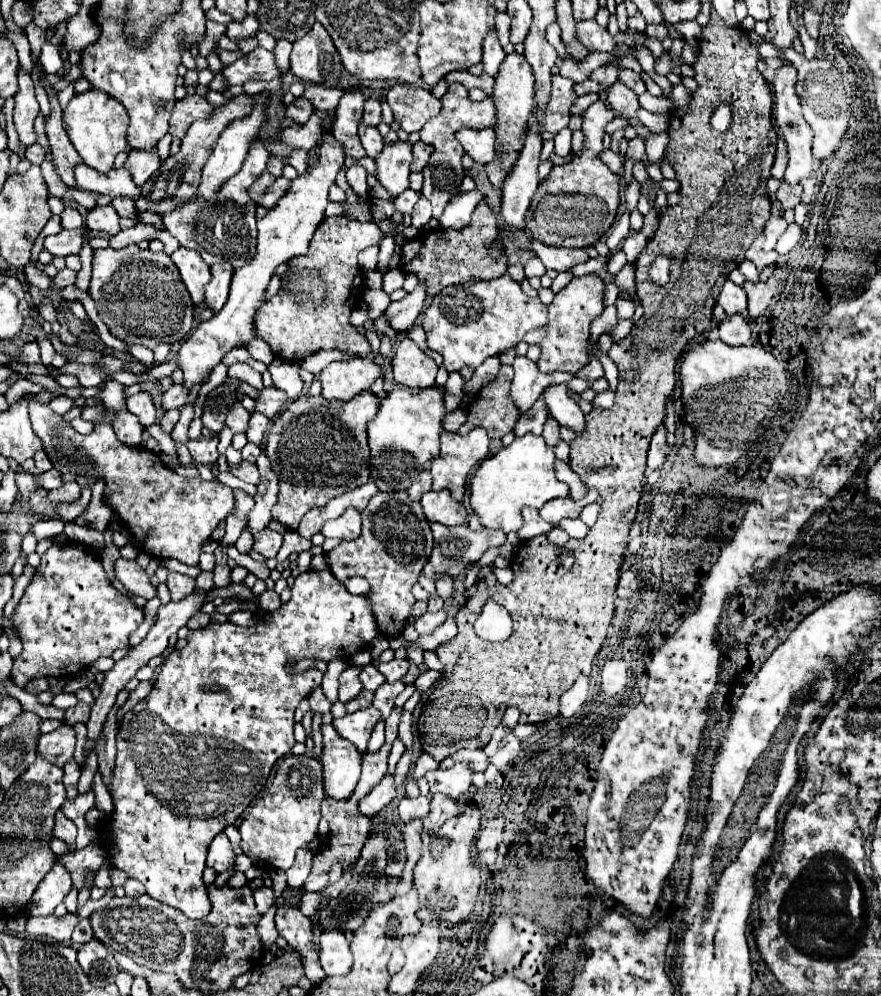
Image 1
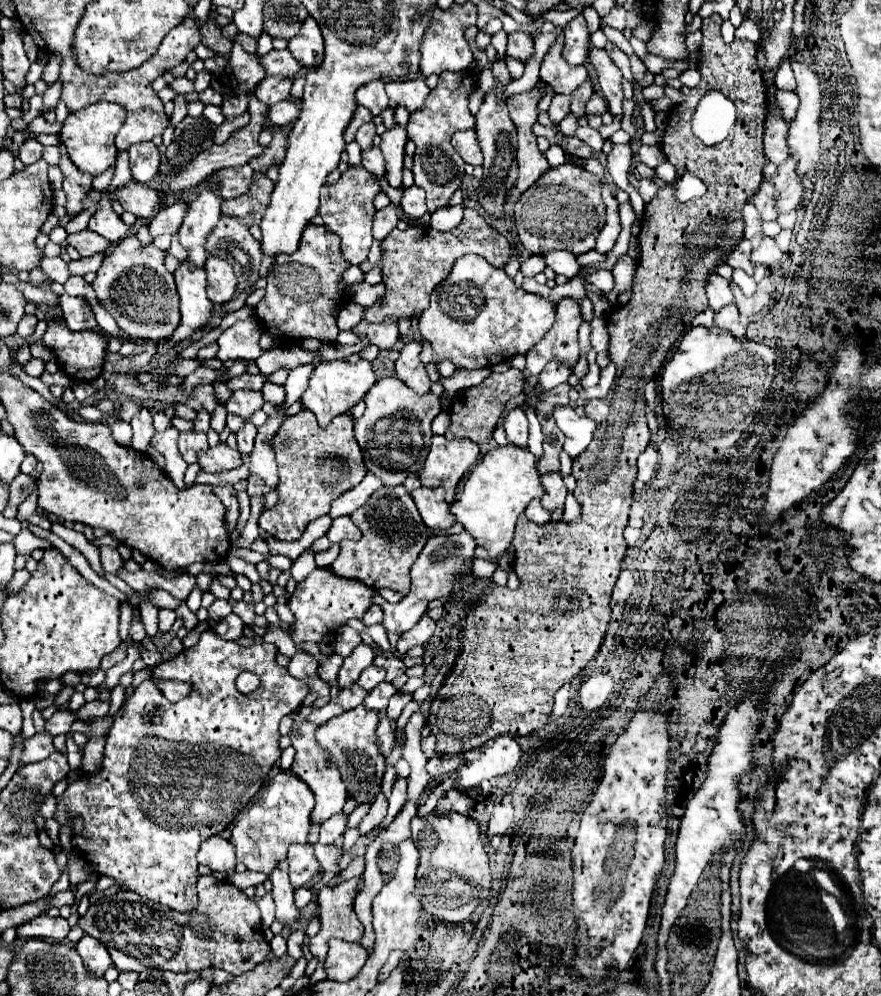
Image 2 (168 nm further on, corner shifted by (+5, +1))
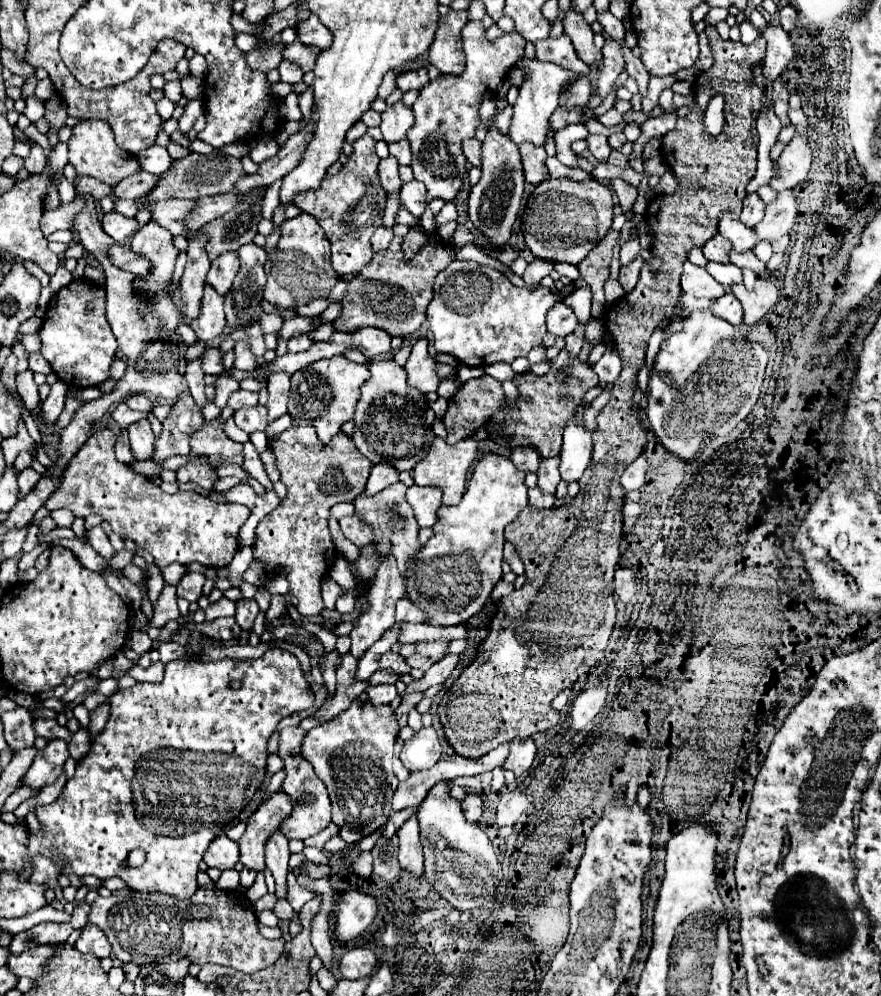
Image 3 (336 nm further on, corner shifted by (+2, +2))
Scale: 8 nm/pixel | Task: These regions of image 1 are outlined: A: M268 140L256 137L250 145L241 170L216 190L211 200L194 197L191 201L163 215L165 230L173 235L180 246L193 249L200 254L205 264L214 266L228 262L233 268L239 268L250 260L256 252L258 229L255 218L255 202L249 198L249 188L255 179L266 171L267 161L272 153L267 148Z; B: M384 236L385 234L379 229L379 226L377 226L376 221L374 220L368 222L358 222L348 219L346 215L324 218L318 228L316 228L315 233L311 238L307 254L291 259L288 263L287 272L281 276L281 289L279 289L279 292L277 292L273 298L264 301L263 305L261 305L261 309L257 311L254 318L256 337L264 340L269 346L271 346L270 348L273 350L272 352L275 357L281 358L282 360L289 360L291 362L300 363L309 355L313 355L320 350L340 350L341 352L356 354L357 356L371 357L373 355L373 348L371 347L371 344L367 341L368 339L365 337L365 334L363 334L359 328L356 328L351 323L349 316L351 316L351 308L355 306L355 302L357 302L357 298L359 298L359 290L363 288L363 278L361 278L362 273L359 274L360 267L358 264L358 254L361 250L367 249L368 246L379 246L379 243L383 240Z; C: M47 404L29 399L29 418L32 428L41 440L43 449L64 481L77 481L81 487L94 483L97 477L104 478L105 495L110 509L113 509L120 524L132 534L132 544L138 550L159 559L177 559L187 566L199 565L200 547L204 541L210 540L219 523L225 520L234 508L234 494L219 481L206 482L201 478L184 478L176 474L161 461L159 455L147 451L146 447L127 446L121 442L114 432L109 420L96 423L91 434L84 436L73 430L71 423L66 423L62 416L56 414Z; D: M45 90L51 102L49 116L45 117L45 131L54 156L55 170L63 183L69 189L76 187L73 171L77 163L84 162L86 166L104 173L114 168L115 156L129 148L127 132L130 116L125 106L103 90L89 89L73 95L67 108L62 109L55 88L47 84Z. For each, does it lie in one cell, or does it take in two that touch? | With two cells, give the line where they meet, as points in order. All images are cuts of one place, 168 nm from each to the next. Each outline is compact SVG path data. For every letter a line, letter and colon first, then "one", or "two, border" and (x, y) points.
A: one
B: one
C: one
D: two, border (62, 109), (61, 120), (63, 129), (82, 161)

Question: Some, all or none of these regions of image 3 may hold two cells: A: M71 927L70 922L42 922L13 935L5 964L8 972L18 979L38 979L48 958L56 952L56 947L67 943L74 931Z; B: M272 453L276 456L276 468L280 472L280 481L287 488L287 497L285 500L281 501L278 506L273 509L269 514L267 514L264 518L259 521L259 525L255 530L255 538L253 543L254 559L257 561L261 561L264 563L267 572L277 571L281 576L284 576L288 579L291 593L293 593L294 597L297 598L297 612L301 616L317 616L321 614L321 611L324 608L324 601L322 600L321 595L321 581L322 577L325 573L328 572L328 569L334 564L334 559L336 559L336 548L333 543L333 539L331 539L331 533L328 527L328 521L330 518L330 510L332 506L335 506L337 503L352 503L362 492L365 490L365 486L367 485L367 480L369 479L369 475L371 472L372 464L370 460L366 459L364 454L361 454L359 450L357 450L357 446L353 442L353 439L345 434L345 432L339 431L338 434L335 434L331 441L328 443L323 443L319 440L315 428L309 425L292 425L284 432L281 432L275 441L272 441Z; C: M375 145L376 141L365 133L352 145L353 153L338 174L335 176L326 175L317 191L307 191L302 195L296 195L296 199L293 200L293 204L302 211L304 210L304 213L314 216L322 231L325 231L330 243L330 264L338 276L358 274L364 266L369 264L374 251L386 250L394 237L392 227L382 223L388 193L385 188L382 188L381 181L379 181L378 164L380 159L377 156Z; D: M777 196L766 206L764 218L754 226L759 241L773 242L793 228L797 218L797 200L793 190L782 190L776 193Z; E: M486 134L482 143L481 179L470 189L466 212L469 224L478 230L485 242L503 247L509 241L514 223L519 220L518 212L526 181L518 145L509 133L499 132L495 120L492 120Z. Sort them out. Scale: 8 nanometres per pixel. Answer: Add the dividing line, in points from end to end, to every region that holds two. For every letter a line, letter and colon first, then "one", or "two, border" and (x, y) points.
A: two, border (56, 946), (54, 944), (33, 945), (17, 953), (9, 953)
B: one
C: two, border (381, 222), (370, 239), (373, 251)
D: one
E: one

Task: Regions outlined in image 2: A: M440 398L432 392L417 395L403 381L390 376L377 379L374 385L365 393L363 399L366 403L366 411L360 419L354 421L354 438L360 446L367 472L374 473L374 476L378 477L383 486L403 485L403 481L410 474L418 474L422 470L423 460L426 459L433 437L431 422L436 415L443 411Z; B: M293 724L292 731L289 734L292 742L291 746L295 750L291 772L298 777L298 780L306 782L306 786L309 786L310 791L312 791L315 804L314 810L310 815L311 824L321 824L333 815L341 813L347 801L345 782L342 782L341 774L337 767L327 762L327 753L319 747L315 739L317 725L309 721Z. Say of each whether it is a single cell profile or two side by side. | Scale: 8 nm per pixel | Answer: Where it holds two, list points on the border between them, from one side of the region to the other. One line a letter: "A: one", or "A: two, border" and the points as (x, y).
A: one
B: one

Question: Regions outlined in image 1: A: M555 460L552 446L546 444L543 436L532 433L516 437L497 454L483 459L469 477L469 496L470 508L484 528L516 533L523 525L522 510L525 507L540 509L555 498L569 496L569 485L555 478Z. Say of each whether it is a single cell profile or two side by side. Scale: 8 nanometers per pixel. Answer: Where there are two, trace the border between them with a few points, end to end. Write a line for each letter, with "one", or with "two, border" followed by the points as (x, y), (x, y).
A: one

